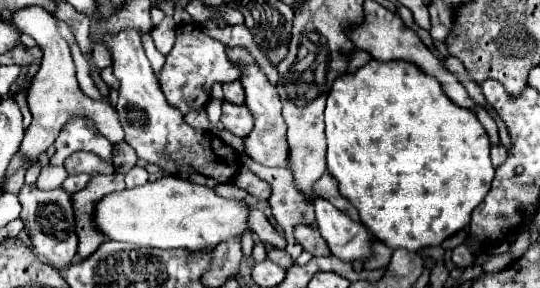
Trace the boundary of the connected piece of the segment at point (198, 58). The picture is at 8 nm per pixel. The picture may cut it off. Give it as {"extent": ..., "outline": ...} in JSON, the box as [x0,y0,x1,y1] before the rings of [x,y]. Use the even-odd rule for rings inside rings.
{"extent":[158,23,242,113],"outline":[[[184,23],[176,29],[176,43],[172,51],[166,55],[166,63],[158,75],[162,91],[174,107],[178,107],[182,113],[188,113],[192,109],[202,109],[210,99],[210,89],[216,81],[228,83],[236,81],[242,75],[242,69],[232,63],[226,55],[226,45],[218,39],[208,37],[200,25],[196,23]]]}

